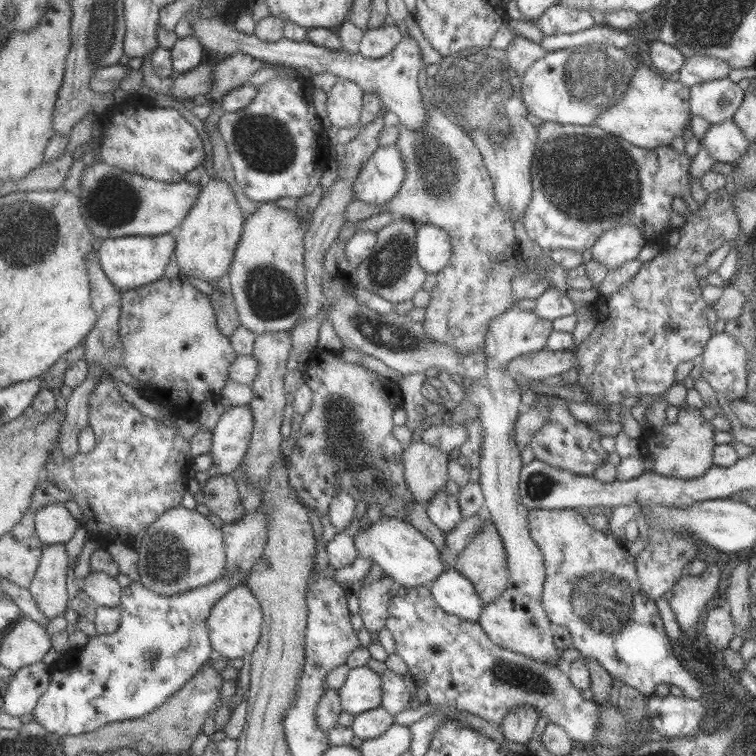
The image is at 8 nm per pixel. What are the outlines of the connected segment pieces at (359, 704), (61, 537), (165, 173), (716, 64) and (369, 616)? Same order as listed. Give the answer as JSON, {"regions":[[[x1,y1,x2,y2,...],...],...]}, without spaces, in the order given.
{"regions":[[[368,665,351,668,345,683,339,688,343,710,356,716,381,706,381,675]],[[51,503,40,507,34,515,34,524,44,546,68,542,80,526,64,503]],[[137,92,130,93,118,106,108,109,99,117,101,136,97,139,101,146,101,156,106,165,114,169,138,174,144,178,153,178,162,182,180,182,190,171,202,165,205,160,204,142,198,130,180,113,167,107,161,108,154,99]],[[704,55,686,57,682,68,678,72,680,74,678,80,684,86,691,88,696,83,726,78,731,69,727,62,719,58]],[[382,575,382,578,372,585,368,585,365,589,361,589,358,594,359,598,359,612,363,618,363,626,370,632,379,632,386,626,387,618,389,617,389,604,392,600,391,591,397,588,393,578,388,575]]]}

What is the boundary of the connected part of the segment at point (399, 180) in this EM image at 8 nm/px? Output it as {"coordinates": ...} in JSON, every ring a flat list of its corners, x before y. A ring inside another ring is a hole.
{"coordinates":[[396,145,379,146,353,182,353,198,371,206,385,206,404,182,404,162]]}

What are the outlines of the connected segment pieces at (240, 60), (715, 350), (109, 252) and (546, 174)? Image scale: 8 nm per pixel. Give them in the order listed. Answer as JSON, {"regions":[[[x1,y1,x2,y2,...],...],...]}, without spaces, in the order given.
{"regions":[[[237,52,232,56,226,57,225,60,215,65,208,98,221,98,233,88,248,82,254,72,259,68,266,67,268,64,270,63,255,59,253,56,243,52]],[[724,331,713,333,698,362,702,365,702,378,712,386,714,391,728,396,731,400,736,400,744,399,748,390,746,360,747,348]],[[170,233,107,238,100,241,97,253,106,276,123,292,156,282,165,276,166,267,175,254,175,239]],[[543,121,537,128,537,137,532,161,532,198,523,214,523,224,535,251,566,249,584,252,594,246,601,233,625,224,638,226,647,244,667,242,669,232,683,227,687,221,687,215,674,210,672,200,682,198,689,213,700,206,690,195,693,158,685,152,679,154,670,145,640,148,596,125,563,125,550,121]]]}

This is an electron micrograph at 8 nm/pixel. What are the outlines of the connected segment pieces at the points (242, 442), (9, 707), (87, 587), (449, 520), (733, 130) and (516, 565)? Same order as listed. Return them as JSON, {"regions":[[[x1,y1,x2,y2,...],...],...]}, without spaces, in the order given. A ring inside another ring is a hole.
{"regions":[[[249,404,229,407,212,431,212,466,206,472,197,472,195,479,201,487,213,474,231,474,239,468,241,460,247,454,254,416]],[[44,661,13,672,3,698,2,710,18,717,30,714,40,695,48,688,50,679,50,670]],[[90,571,80,584,96,604,110,608,119,606,123,588,113,576,102,571]],[[445,489,437,492,437,495,425,507,429,520,446,534,454,530,454,527,462,520,457,497,448,495]],[[733,119,710,125,699,143,704,146,715,162,732,164,738,162,750,144,743,130]],[[515,300,507,311,504,311,500,316,493,318,489,322,488,330,485,334,484,348,487,358,486,375,482,379,473,382,470,387,463,388,463,390,464,400,467,400,478,408,478,418,482,423,483,440,480,450,481,459,477,464,480,471,478,481,483,496,486,499,484,511,502,537,502,542,507,552,507,567,509,572,509,584,506,585,506,590,496,601,485,605,482,609,479,623,495,645,503,646,502,648,522,654,536,662,558,665,558,662,561,660,561,651,554,644,554,640,552,639,553,625,541,601,546,580,545,558,536,541,531,537,528,526,529,510,526,510,526,506,522,504,522,500,520,500,521,494,519,493,519,480,523,464,521,452,518,450,518,444,514,440,514,435,516,435,515,424,523,409,521,404,523,392,516,384,516,380,512,379,506,373,506,366,510,364,510,360,524,353,532,353,546,347,548,335,552,331,552,321,541,319,534,311,523,309,518,305,518,300]]]}

